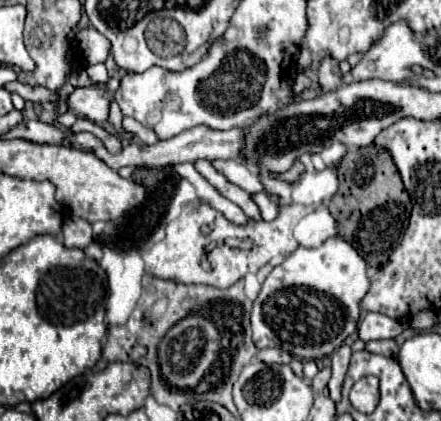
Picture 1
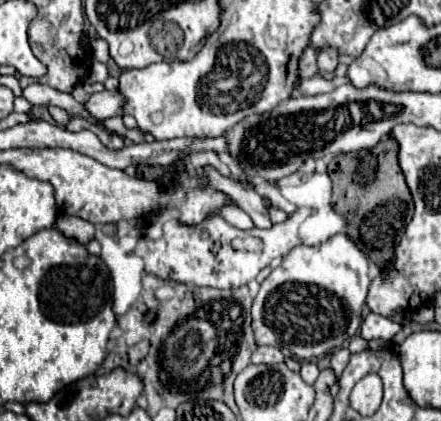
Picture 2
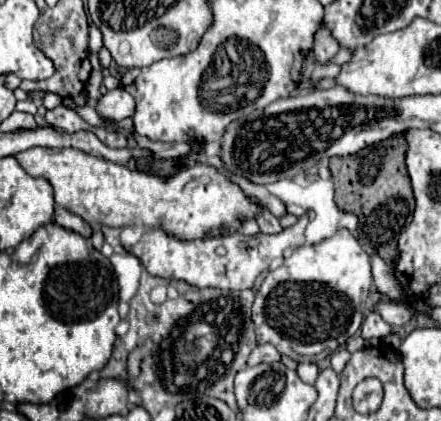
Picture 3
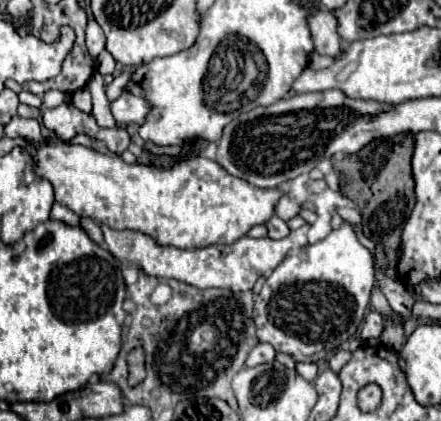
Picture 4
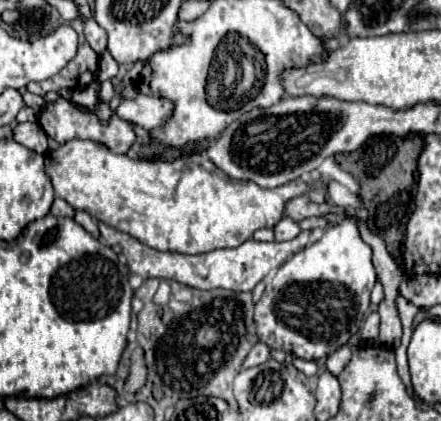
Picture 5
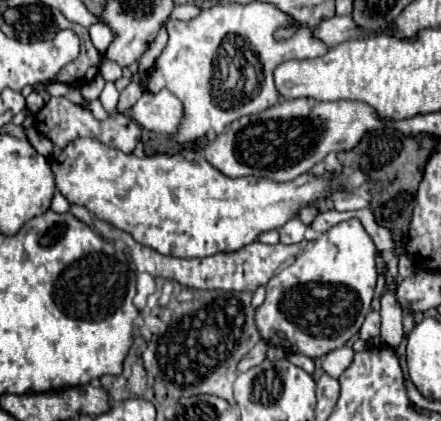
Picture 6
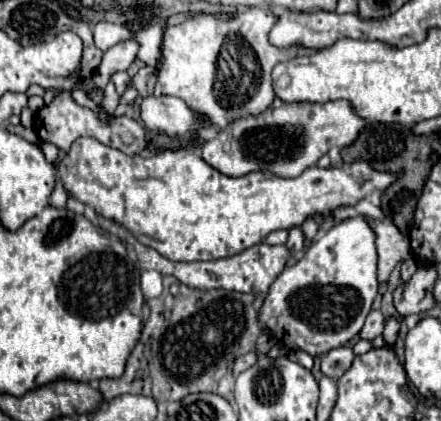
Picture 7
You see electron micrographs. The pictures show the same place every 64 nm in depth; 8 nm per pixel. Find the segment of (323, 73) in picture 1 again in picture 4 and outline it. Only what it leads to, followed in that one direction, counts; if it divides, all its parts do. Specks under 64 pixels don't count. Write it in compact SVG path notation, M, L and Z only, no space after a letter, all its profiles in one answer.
M320 8L318 14L310 18L310 30L314 38L314 50L322 56L336 56L340 54L340 36L336 32L336 18L326 10Z

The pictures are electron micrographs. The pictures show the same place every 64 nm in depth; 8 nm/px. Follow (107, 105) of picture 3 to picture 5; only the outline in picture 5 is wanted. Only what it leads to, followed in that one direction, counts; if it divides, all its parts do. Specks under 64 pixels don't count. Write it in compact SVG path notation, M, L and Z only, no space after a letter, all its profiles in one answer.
M138 94L132 100L122 100L116 108L116 116L128 120L130 124L138 124L144 130L160 128L162 122L172 114L172 104L164 98Z

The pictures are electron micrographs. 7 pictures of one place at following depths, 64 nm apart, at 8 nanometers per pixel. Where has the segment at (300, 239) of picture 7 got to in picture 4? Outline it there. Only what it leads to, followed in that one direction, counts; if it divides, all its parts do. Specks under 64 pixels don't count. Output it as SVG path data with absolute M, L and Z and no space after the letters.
M272 216L268 222L264 222L264 226L268 228L268 236L270 238L284 238L284 236L290 234L290 228L278 216Z

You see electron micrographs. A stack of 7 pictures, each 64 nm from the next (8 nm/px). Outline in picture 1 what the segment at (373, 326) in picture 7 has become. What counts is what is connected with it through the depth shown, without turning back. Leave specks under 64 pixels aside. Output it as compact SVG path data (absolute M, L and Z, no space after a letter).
M368 312L364 316L364 320L358 324L358 336L364 342L396 338L400 332L402 332L400 322L390 316L384 316L380 312Z

